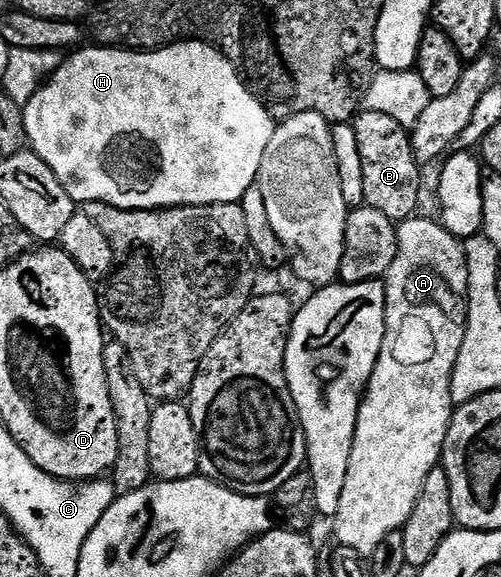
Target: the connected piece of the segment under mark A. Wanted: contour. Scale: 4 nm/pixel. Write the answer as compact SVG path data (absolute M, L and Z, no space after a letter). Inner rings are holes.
M423 215L410 217L406 221L399 222L396 234L400 240L398 251L394 255L394 263L390 263L388 276L383 278L384 294L386 295L386 323L384 324L382 351L378 355L378 363L368 380L368 387L364 391L364 400L360 403L358 423L354 431L354 443L350 451L350 467L346 467L346 487L342 487L342 499L338 502L338 511L334 518L337 537L335 540L346 547L354 547L354 551L358 551L367 558L371 558L372 553L378 551L380 544L390 534L403 530L414 511L414 505L418 503L418 497L426 483L426 475L430 475L430 471L441 464L444 444L446 443L446 431L450 427L454 412L452 396L450 395L452 372L454 371L454 363L458 359L458 351L462 351L462 339L466 335L466 323L468 322L468 268L464 258L463 244L451 231L445 229L439 220L427 221Z

